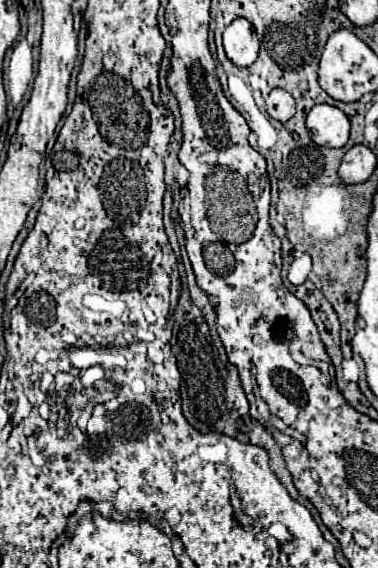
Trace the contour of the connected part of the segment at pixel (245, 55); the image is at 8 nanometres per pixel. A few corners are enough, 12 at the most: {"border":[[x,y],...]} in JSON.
{"border":[[234,19],[224,31],[224,51],[250,67],[260,41],[250,21]]}

